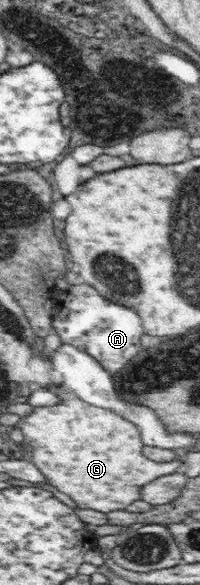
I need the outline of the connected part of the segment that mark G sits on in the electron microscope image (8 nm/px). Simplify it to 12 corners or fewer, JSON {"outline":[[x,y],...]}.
{"outline":[[79,400],[16,423],[28,460],[81,509],[125,510],[181,458],[141,454],[138,428]]}

